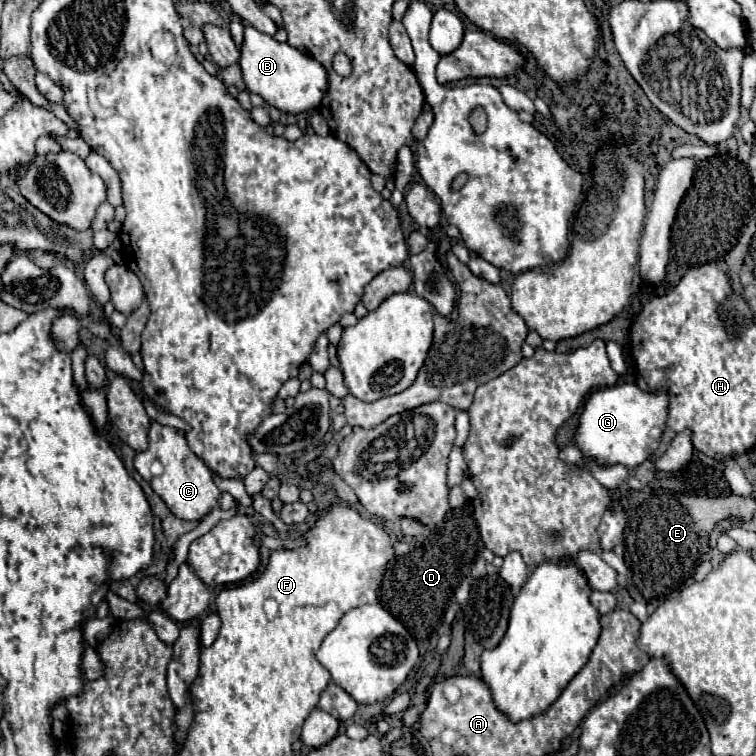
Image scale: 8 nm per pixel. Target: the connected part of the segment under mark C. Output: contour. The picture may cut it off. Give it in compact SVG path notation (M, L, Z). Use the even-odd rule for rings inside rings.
M151 425L149 431L149 449L139 451L135 455L135 469L139 475L153 487L153 491L165 501L169 511L183 519L183 521L201 521L213 511L213 505L219 505L221 491L213 481L211 471L205 467L205 463L191 453L187 447L187 441L177 429L173 427L163 427L163 425ZM159 461L163 465L161 475L151 473L151 463Z

